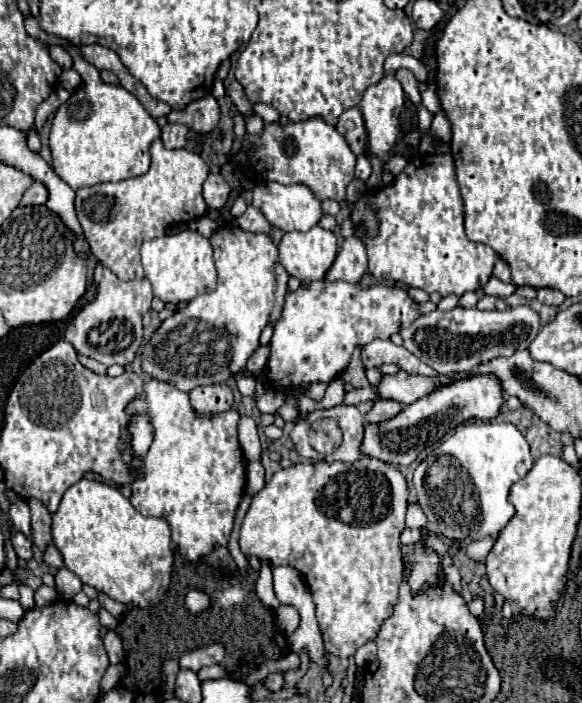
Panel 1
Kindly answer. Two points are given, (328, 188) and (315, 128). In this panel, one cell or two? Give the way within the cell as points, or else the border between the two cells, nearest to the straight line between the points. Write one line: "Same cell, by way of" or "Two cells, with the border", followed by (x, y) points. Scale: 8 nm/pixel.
Same cell, by way of (323, 174), (309, 134)

